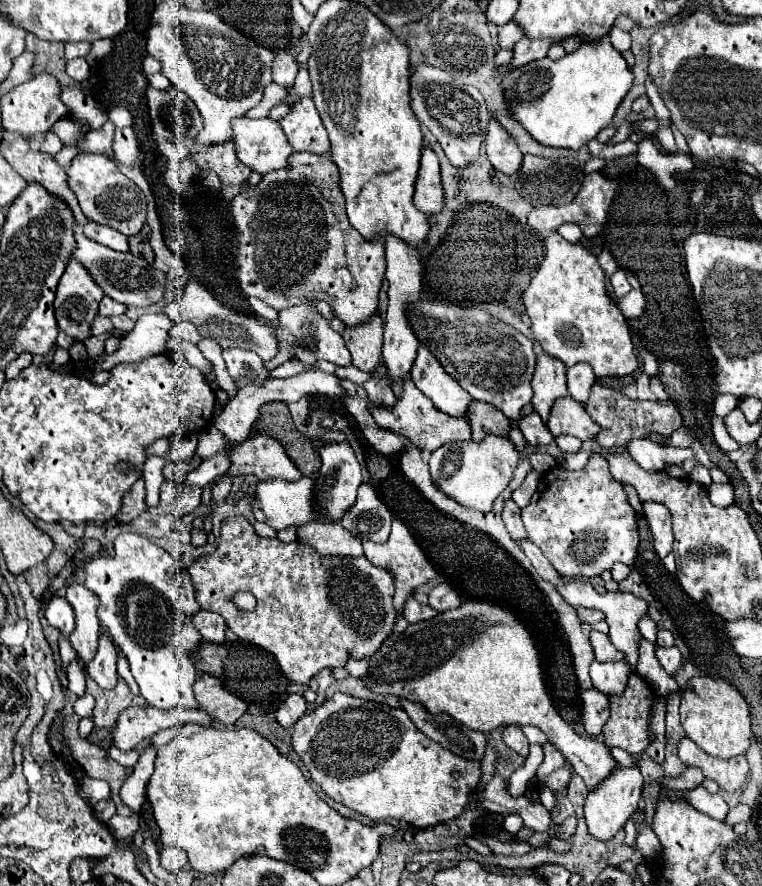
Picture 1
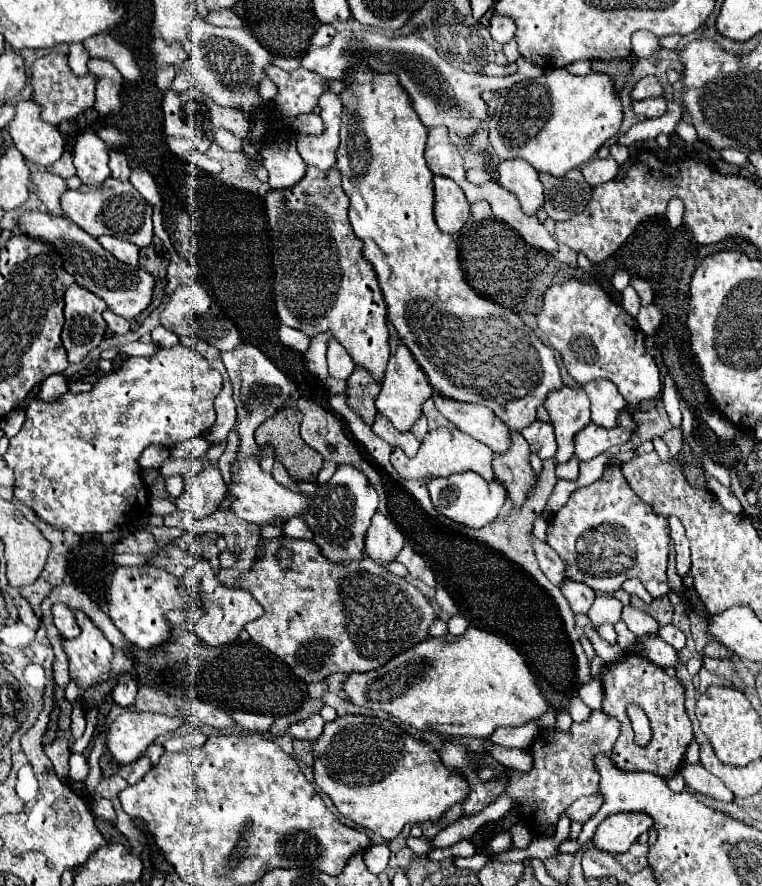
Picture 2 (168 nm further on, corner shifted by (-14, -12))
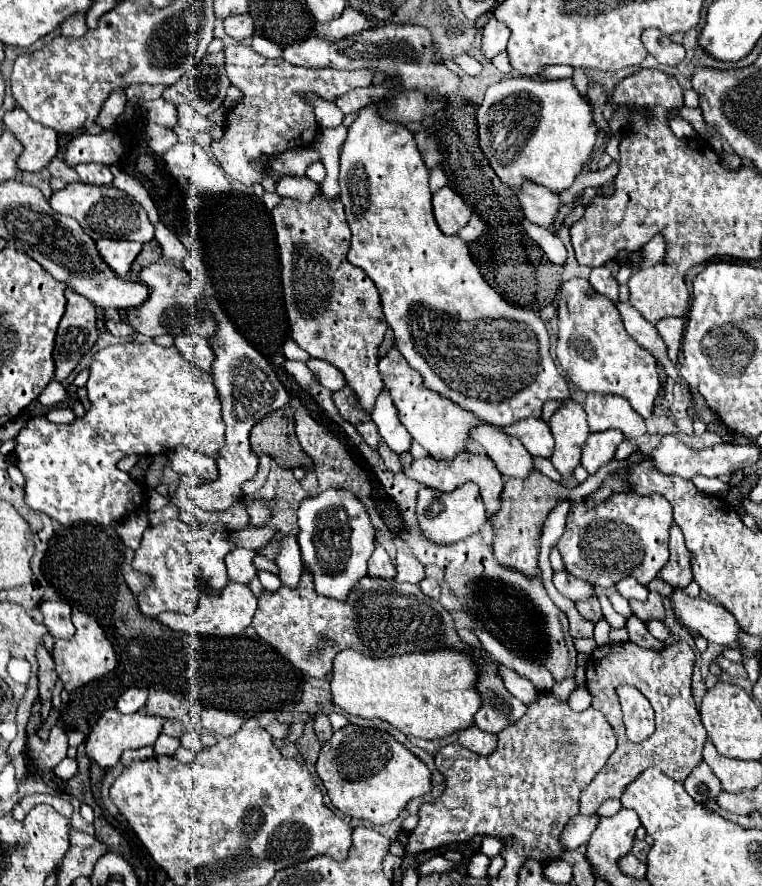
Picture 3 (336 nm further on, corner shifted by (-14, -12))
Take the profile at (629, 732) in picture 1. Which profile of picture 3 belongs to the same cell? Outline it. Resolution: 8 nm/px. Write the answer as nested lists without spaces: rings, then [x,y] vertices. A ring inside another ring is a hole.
[[[632,642],[624,644],[606,644],[598,646],[586,662],[586,686],[592,694],[592,706],[600,710],[606,720],[612,724],[618,746],[610,754],[606,766],[600,774],[582,790],[580,794],[580,814],[592,816],[602,802],[608,798],[620,798],[622,788],[626,788],[638,774],[646,768],[658,768],[662,774],[676,782],[684,782],[690,770],[702,762],[702,746],[706,742],[706,730],[700,722],[700,714],[696,710],[690,678],[694,668],[694,652],[686,642],[676,642],[666,646],[662,654],[652,650],[642,650]],[[620,684],[636,686],[652,704],[656,712],[656,732],[644,740],[642,744],[634,744],[626,738],[626,726],[622,720],[620,702],[616,696],[616,688]]]

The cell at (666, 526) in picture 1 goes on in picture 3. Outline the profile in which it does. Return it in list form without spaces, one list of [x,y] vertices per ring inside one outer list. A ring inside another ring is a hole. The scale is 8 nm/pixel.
[[[674,522],[670,526],[670,560],[662,570],[662,578],[672,586],[688,586],[692,582],[690,570],[690,552],[684,544],[684,536],[680,526]]]

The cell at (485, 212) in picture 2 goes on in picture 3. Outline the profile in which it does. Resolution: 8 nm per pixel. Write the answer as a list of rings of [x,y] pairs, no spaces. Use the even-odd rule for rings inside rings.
[[[472,212],[468,224],[458,232],[458,236],[460,236],[464,242],[470,242],[470,240],[476,240],[484,230],[486,230],[486,222],[480,218],[478,212]]]

